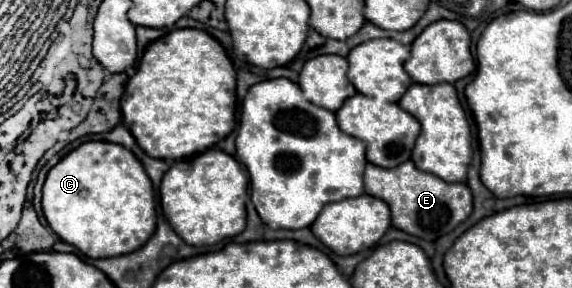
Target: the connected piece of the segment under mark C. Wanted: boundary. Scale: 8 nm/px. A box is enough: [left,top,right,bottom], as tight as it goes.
[42,141,156,259]

